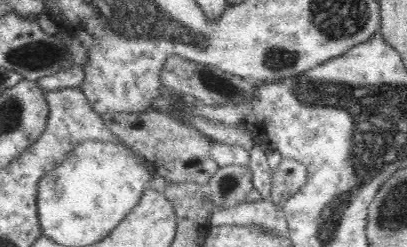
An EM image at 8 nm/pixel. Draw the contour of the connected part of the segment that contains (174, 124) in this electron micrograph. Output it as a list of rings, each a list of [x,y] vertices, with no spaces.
[[[150,109],[143,112],[106,112],[99,115],[115,137],[142,155],[154,168],[156,175],[169,182],[193,181],[204,185],[218,172],[219,166],[211,157],[212,140],[193,124],[183,123],[171,114]]]

